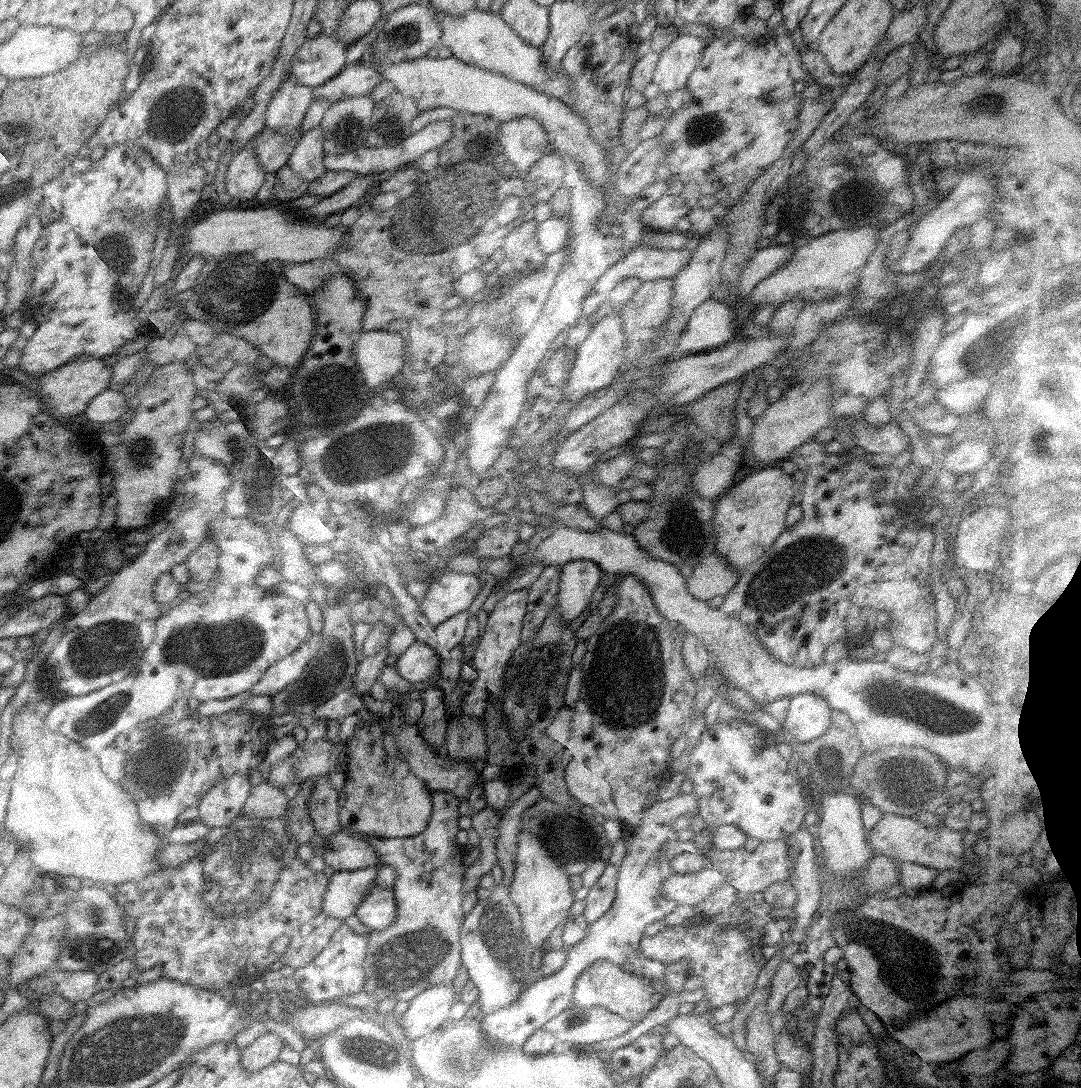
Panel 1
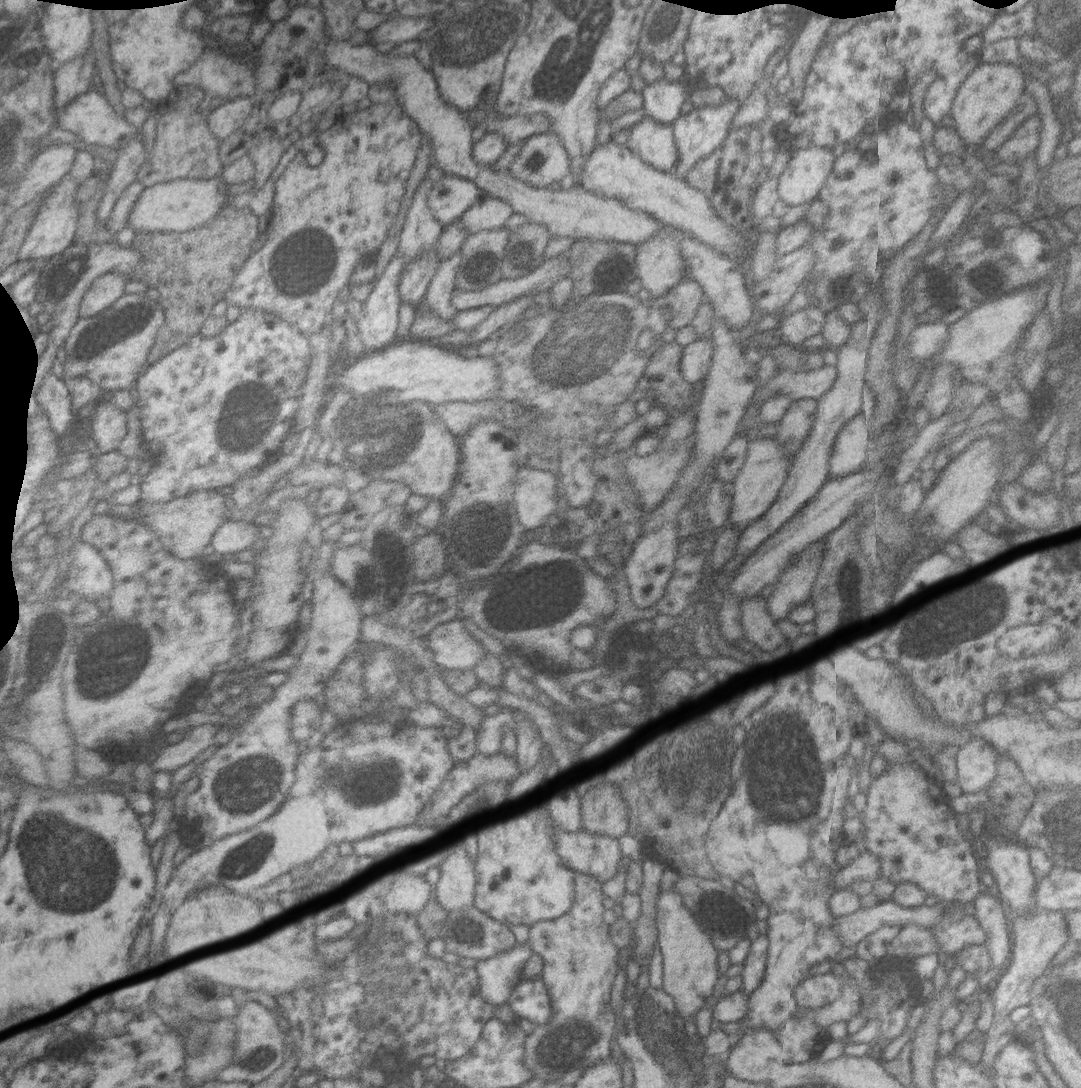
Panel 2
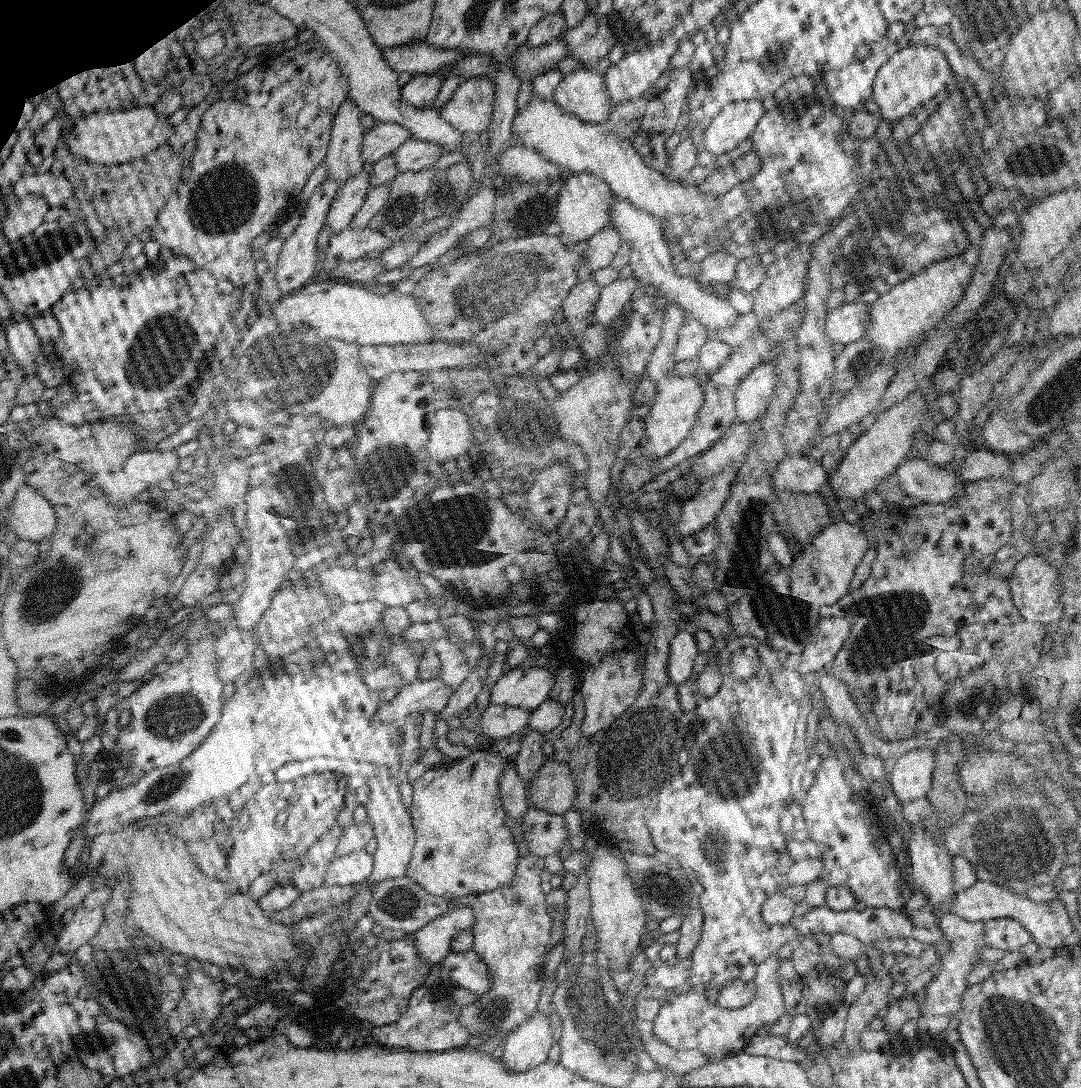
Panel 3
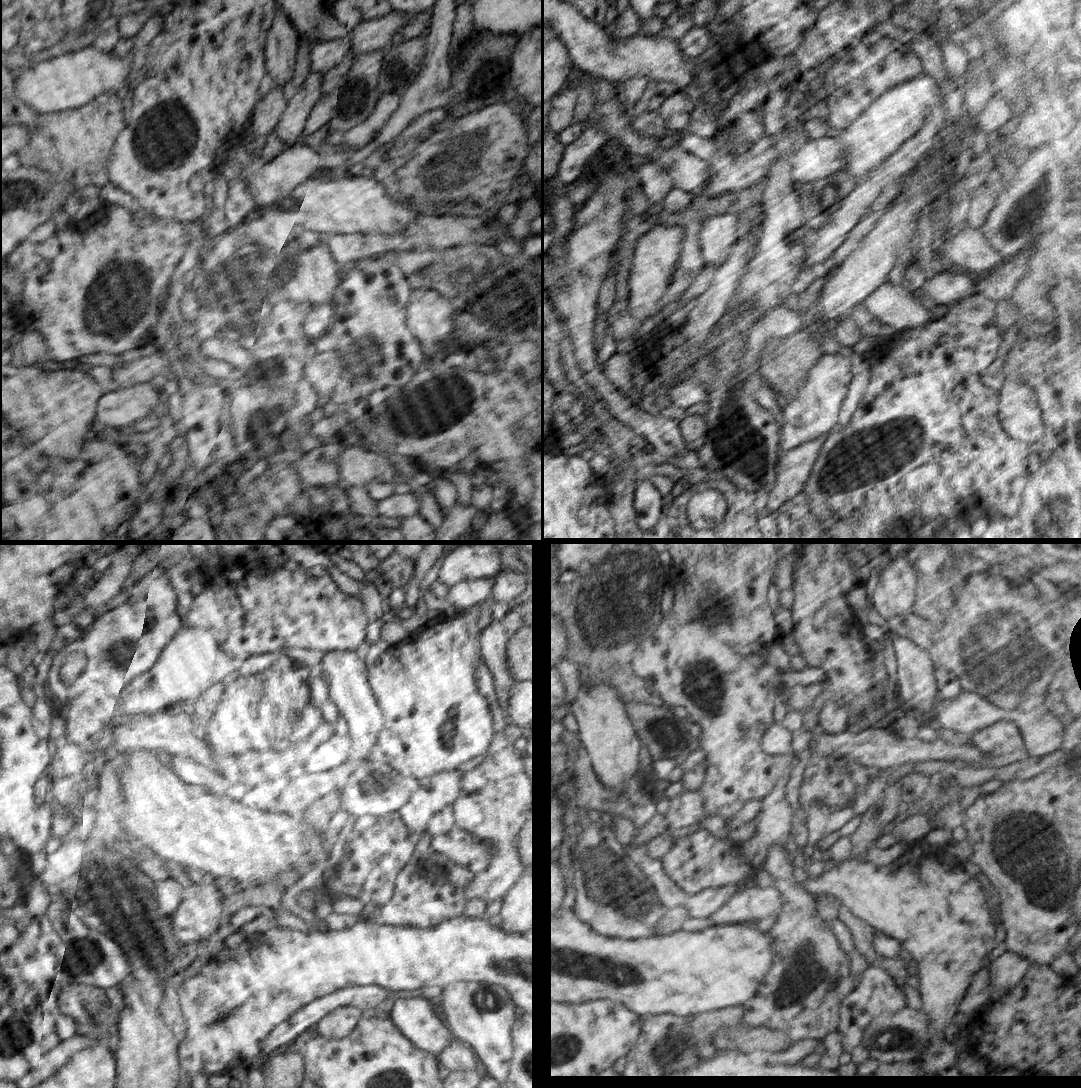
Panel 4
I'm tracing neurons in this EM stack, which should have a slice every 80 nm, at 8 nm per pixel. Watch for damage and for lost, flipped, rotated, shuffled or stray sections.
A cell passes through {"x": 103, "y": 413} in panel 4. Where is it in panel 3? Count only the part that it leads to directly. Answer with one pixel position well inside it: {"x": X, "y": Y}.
{"x": 149, "y": 467}

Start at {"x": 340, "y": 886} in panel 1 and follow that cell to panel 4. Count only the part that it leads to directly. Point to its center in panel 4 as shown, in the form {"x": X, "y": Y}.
{"x": 438, "y": 792}

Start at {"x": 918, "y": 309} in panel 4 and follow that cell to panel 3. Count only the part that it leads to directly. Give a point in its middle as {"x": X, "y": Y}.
{"x": 918, "y": 478}

